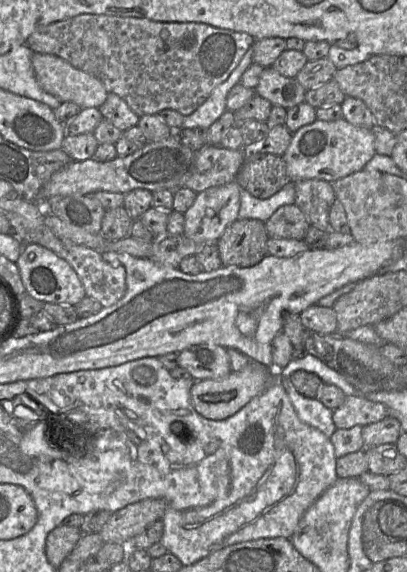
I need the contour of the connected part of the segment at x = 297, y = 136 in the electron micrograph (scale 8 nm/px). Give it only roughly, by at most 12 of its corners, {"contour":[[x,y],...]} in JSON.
{"contour":[[344,118],[292,134],[290,181],[333,183],[376,154],[376,130]]}

